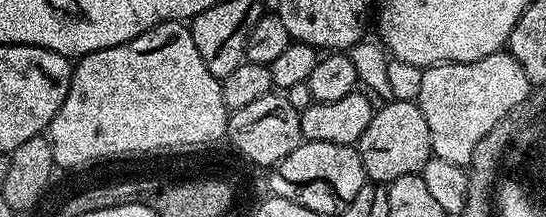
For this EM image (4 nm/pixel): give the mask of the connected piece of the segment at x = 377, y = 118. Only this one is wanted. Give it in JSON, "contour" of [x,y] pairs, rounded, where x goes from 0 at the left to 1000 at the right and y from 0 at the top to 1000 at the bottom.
{"contour":[[[711,461],[703,488],[687,512],[670,571],[670,608],[663,608],[656,659],[659,733],[667,760],[668,806],[683,843],[709,848],[729,829],[729,811],[751,811],[769,797],[780,737],[795,724],[788,590],[780,590],[780,535],[773,535],[767,484],[760,465],[736,470]]]}

